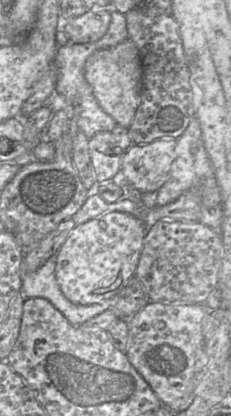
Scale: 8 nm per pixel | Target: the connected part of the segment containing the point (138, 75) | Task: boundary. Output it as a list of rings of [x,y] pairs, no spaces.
[[[130,38],[113,47],[96,51],[89,57],[84,69],[85,79],[101,109],[114,119],[117,126],[127,129],[140,102],[142,74],[140,53]]]

